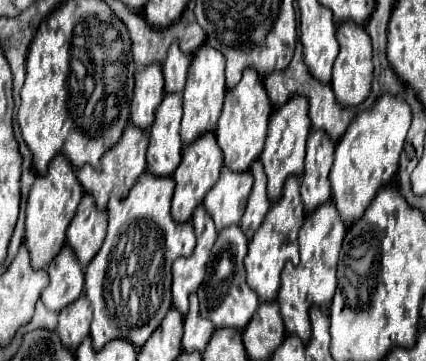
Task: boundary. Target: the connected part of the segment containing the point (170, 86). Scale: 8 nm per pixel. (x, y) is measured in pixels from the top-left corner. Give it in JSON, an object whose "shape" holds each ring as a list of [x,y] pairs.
{"shape":[[[177,43],[169,47],[167,61],[163,63],[163,77],[165,77],[165,93],[183,93],[185,79],[189,71],[189,57],[179,49]]]}

